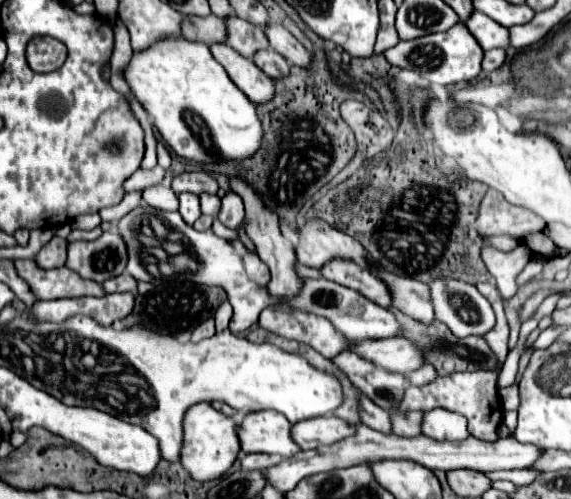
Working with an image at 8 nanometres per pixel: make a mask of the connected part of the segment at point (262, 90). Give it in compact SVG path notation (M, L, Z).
M211 45L209 47L213 57L225 67L231 81L253 101L263 103L269 101L275 93L271 79L249 59L241 57L233 47L225 45Z

